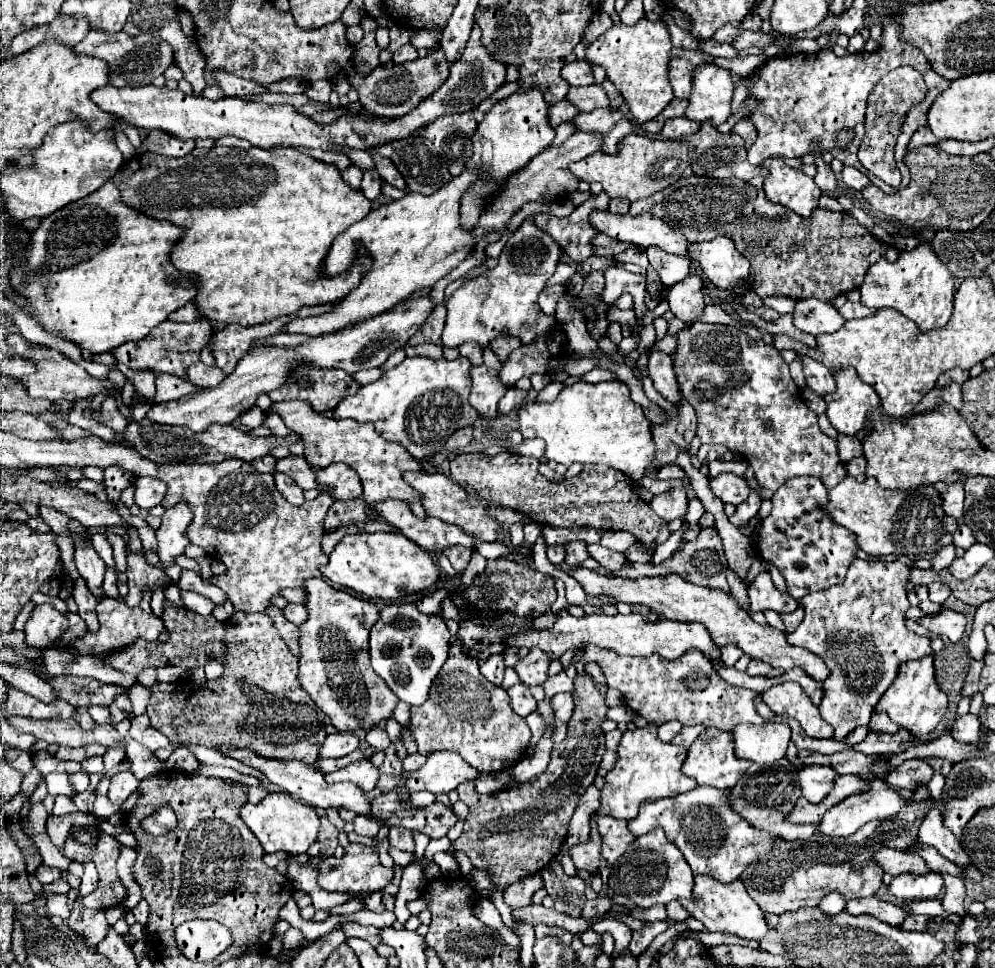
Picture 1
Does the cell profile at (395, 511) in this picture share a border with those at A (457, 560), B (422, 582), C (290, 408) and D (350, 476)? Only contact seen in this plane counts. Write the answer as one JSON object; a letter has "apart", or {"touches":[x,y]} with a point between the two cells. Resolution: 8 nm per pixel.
{"A":{"touches":[457,544]},"B":{"touches":[412,540]},"C":{"touches":[393,499]},"D":"apart"}

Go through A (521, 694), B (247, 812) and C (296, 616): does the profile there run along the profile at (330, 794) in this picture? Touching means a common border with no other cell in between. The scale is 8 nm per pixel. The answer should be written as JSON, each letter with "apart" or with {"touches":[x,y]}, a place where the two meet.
{"A":"apart","B":{"touches":[294,797]},"C":"apart"}

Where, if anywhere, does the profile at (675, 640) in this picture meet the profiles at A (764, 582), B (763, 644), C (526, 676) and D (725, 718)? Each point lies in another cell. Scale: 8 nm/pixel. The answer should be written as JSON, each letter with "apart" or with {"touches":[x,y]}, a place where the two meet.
{"A":"apart","B":{"touches":[696,622]},"C":{"touches":[541,651]},"D":{"touches":[652,655]}}

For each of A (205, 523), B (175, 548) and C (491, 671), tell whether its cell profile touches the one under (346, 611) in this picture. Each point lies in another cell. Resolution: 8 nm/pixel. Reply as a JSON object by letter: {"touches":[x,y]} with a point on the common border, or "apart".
{"A":{"touches":[312,578]},"B":"apart","C":"apart"}

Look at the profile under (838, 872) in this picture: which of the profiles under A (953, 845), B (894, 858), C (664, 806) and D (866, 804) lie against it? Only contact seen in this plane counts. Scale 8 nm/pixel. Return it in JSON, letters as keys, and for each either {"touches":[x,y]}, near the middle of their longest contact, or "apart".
{"A":{"touches":[922,821]},"B":{"touches":[890,848]},"C":{"touches":[759,858]},"D":{"touches":[872,820]}}

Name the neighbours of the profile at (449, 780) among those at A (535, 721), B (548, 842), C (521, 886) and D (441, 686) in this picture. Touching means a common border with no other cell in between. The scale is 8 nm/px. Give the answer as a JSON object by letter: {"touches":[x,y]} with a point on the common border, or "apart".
{"A":"apart","B":{"touches":[463,782]},"C":"apart","D":{"touches":[459,755]}}

